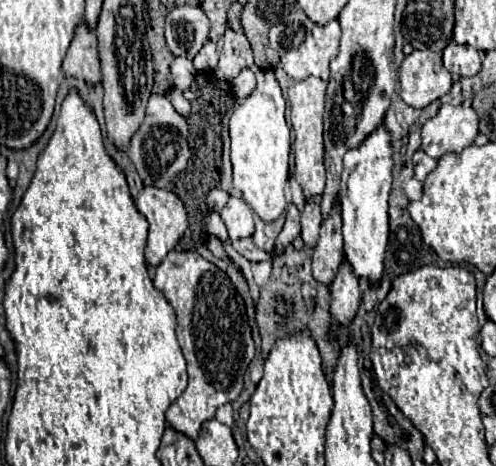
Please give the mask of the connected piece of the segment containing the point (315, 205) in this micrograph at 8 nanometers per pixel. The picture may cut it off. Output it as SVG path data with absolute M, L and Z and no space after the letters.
M315 199L311 203L305 203L305 209L301 213L301 239L305 241L307 247L317 245L319 227L321 227L321 211L319 211L319 199Z

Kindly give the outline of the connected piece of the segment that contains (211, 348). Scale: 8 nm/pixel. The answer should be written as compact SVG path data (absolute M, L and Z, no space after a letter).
M169 251L157 265L153 285L177 313L177 339L183 349L189 385L169 405L165 417L175 431L195 439L203 421L213 419L217 407L235 401L243 389L243 375L255 355L245 305L231 279L197 251Z

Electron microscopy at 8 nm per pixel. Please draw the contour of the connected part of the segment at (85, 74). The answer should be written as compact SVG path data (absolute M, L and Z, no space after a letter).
M79 23L73 35L73 41L63 59L65 75L79 77L91 85L101 79L99 55L97 55L97 35L85 23Z

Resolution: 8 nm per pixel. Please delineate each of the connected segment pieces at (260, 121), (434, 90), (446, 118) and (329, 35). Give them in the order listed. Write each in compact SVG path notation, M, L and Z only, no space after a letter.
M271 69L255 73L257 85L253 93L233 111L229 119L233 185L243 193L245 203L267 223L275 221L287 207L285 187L289 183L289 151L291 135L285 121L285 99Z
M423 49L405 57L399 67L401 99L413 109L423 109L441 99L451 89L451 75L441 63L441 55Z
M441 105L439 113L421 129L421 151L439 159L445 153L461 153L477 137L479 117L471 105Z
M293 9L283 23L273 25L269 31L269 43L279 53L281 67L295 81L303 81L311 75L329 81L329 63L331 59L335 59L339 51L339 37L341 37L339 21L331 21L329 25L319 27L311 23L311 19L301 9Z

